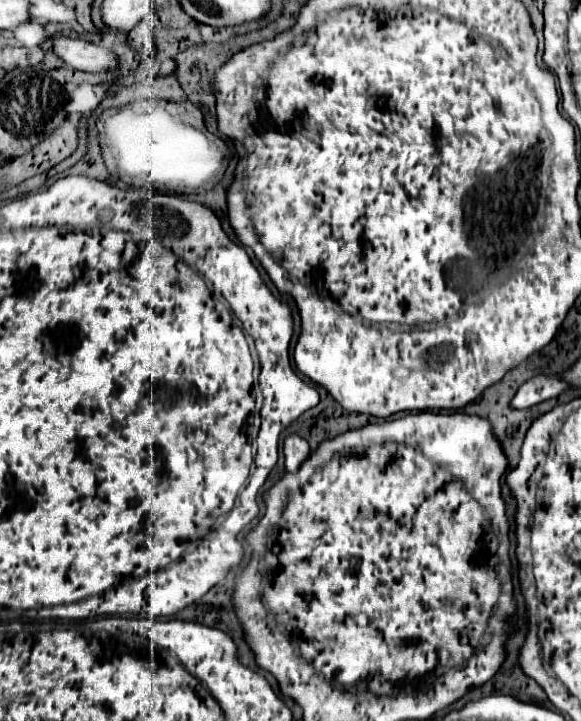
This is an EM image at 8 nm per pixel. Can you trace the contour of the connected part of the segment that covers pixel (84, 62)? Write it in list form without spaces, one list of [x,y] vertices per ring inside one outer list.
[[[60,35],[52,41],[52,51],[66,65],[80,71],[110,71],[116,67],[116,57],[110,51],[84,39],[70,39]]]

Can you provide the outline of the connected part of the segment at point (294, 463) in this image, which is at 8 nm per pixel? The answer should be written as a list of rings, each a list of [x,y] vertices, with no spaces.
[[[288,435],[284,439],[284,457],[286,457],[288,471],[296,471],[300,467],[300,463],[304,459],[308,459],[308,455],[310,455],[310,447],[308,447],[306,439],[302,439],[300,435]]]

